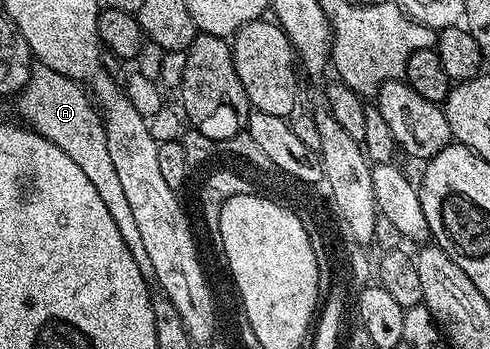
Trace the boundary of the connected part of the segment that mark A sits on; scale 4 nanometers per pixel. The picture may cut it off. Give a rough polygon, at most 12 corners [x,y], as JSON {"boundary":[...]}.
{"boundary":[[34,65],[18,95],[33,130],[78,163],[144,280],[151,258],[86,89]]}

